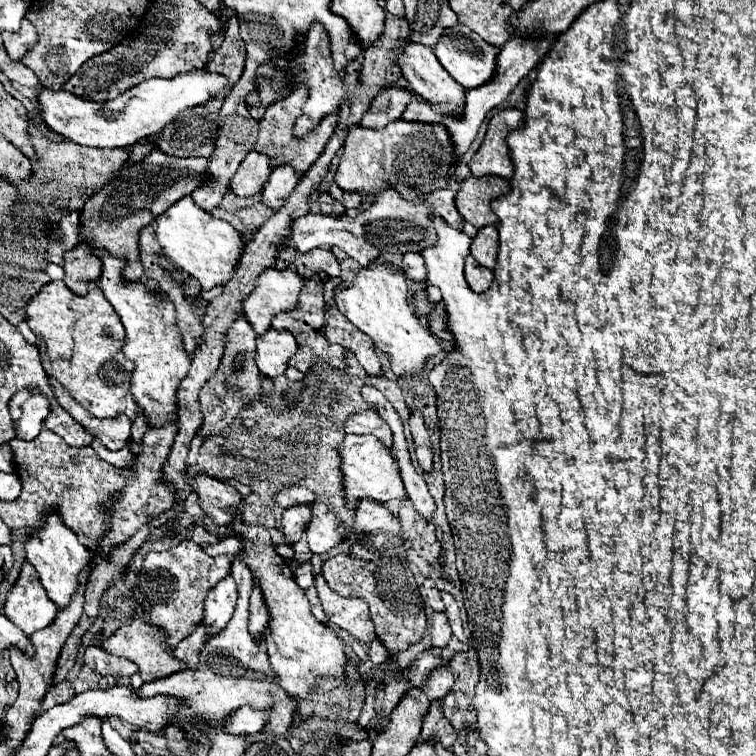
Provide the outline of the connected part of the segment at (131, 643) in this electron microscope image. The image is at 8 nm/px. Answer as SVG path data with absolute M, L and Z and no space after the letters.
M142 607L138 609L138 619L136 621L132 619L130 623L122 625L108 641L102 641L100 647L110 655L118 655L118 657L126 657L126 659L134 661L146 683L162 679L162 677L170 677L170 675L186 669L186 665L182 665L174 657L172 649L166 649L166 645L162 645L162 629L158 629L158 625L150 625L150 621L144 619L144 609Z

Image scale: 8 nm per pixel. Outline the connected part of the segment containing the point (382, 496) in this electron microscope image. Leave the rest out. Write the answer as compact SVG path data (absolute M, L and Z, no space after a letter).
M346 435L344 443L340 447L340 457L342 457L348 509L354 509L356 503L366 497L372 497L382 503L390 501L390 499L406 499L398 463L394 461L390 449L384 447L374 435Z

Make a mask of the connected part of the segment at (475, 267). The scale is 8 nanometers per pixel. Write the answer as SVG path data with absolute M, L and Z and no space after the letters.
M472 255L466 257L466 267L464 267L464 273L466 273L466 281L470 285L472 291L476 293L482 293L486 289L490 289L492 281L494 281L494 273L492 269L486 269L486 267L480 267Z

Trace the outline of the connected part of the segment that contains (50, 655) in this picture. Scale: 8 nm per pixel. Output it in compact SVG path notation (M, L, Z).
M82 573L80 577L80 585L78 585L78 591L74 595L74 599L70 601L70 605L66 609L62 609L56 619L54 619L54 625L48 625L46 629L34 633L30 639L36 647L36 655L34 657L26 657L22 651L18 649L10 649L10 661L12 661L12 667L16 671L16 677L18 677L18 683L20 683L20 693L18 693L18 699L14 701L14 705L6 711L6 745L10 747L10 751L14 753L14 749L18 749L18 745L22 745L26 733L30 731L34 719L40 715L40 705L44 701L44 695L46 691L54 685L54 671L56 671L56 661L58 661L58 655L68 639L68 635L72 633L72 629L76 627L80 615L82 615L82 605L84 605L84 587L86 587L86 579L88 579L88 573Z

